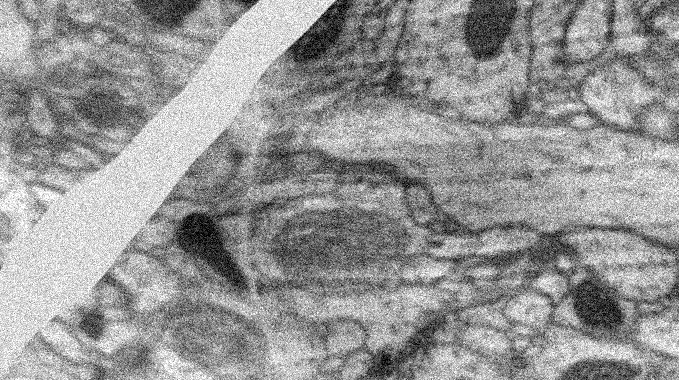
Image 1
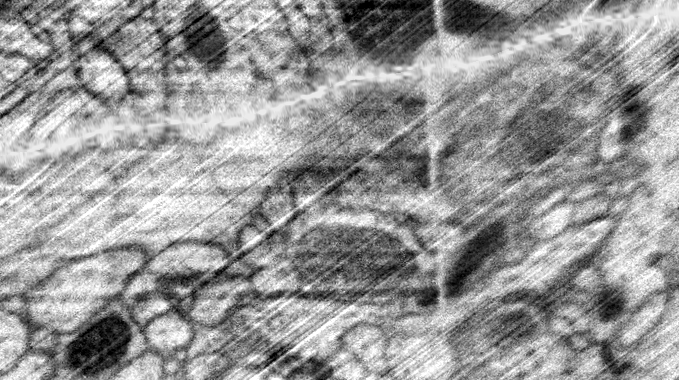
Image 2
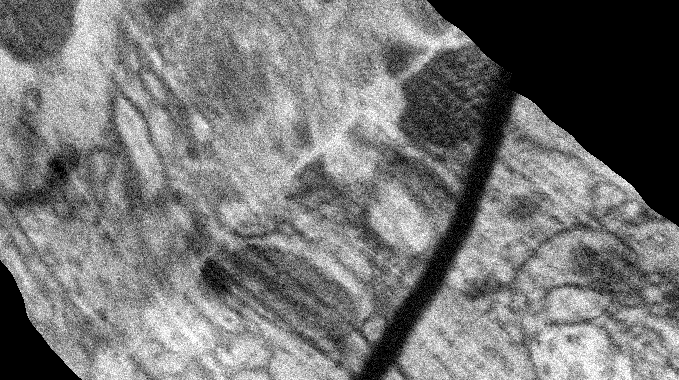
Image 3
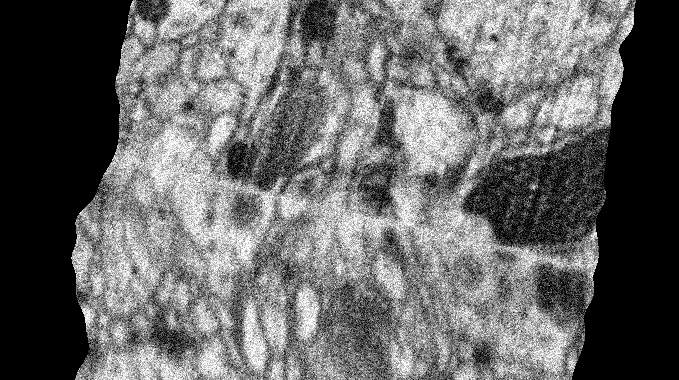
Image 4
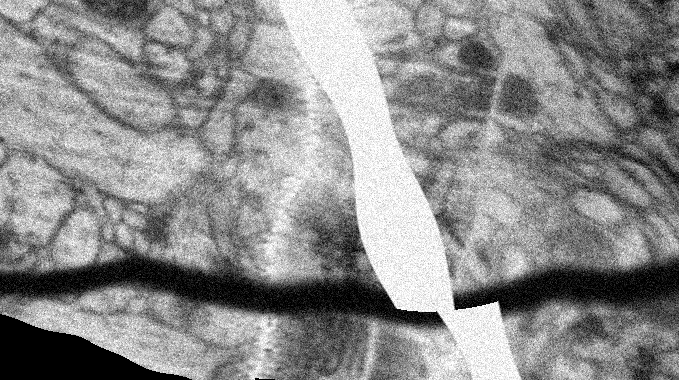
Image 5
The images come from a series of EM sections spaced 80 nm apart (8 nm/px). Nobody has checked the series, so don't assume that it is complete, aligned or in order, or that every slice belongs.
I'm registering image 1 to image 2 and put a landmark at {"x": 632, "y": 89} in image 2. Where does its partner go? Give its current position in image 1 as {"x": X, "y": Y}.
{"x": 14, "y": 73}

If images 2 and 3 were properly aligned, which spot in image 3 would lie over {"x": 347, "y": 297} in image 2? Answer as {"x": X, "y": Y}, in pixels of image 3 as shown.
{"x": 288, "y": 329}

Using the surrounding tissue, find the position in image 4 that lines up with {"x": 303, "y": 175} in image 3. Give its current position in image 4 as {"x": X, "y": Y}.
{"x": 368, "y": 207}

